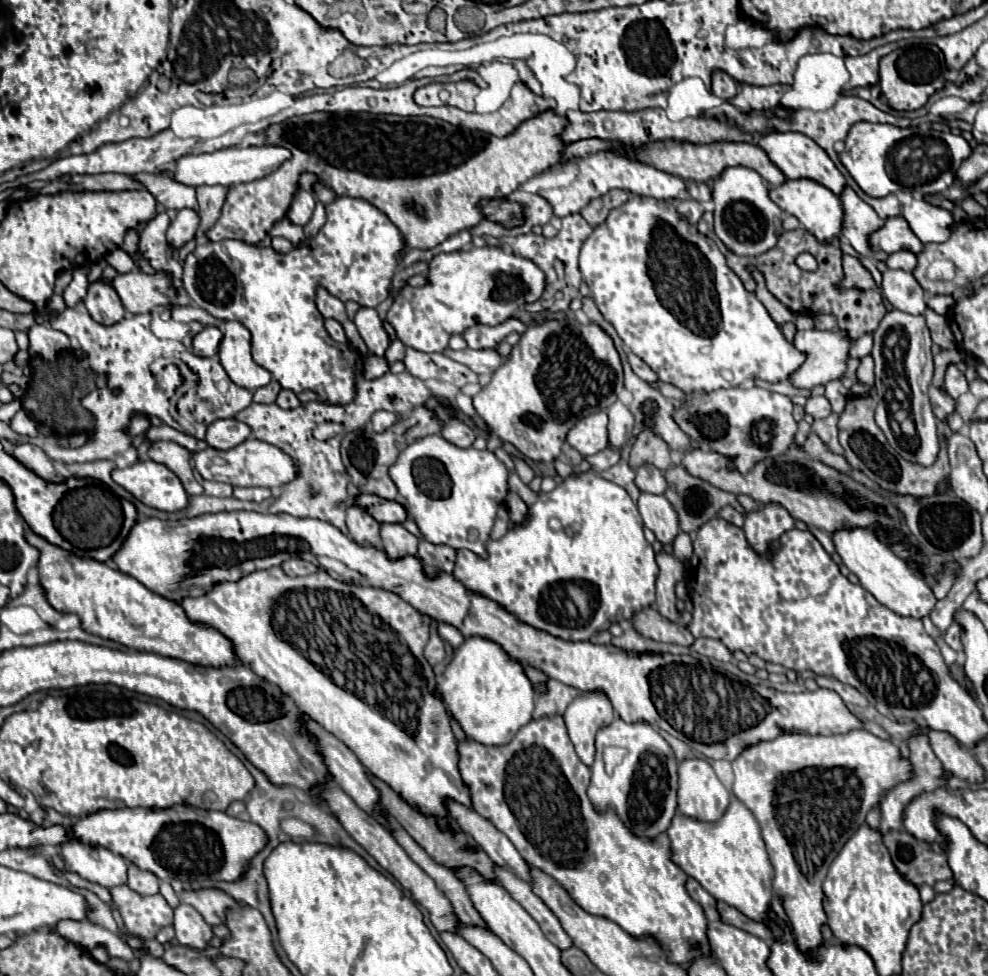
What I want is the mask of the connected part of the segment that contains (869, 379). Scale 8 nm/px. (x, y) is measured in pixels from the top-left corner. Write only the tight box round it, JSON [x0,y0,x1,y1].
[857,356,873,384]

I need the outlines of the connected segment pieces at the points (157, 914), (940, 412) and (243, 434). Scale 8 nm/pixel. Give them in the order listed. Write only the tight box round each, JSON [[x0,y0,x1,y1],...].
[[111,886,173,958],[929,386,955,420],[205,418,251,450]]

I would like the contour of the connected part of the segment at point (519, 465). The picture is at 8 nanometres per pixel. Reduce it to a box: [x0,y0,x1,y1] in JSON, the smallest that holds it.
[513,458,533,484]

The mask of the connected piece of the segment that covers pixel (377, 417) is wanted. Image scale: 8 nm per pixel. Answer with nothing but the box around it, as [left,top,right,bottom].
[371,410,397,432]

